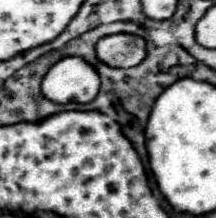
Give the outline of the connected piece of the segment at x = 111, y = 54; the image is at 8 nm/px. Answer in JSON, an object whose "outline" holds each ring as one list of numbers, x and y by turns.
{"outline":[[108,35,96,43,96,57,108,67,134,67,146,57,146,43,136,35]]}

